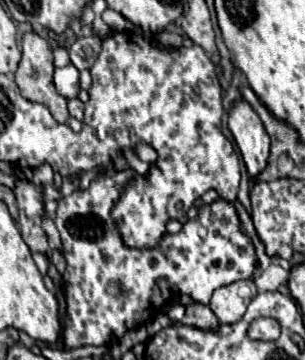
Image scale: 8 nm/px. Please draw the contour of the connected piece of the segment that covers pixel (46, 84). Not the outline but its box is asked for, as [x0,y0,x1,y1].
[16,32,70,124]

